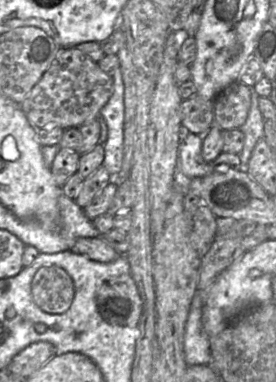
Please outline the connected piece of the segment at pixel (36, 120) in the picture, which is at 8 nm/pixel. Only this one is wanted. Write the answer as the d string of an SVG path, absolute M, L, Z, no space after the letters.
M61 47L48 69L19 105L34 128L59 126L68 129L98 119L100 110L112 93L110 74L101 70L96 62L76 47Z

